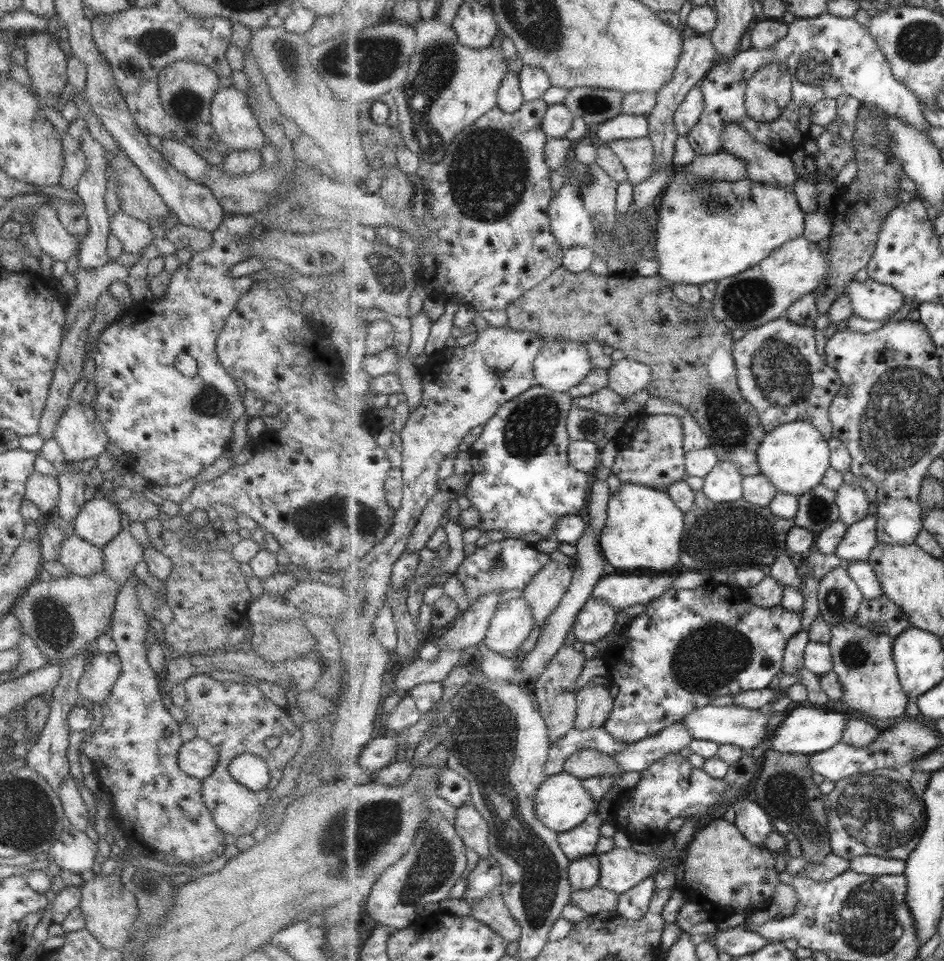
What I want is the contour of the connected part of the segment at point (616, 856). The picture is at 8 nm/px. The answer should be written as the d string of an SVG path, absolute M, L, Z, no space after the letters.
M614 847L598 857L602 864L599 886L618 895L630 891L639 883L652 881L663 869L655 856L636 852L631 847Z

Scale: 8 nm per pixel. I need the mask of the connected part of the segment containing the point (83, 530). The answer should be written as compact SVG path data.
M96 497L87 500L76 514L72 535L102 548L119 533L119 513L117 506L109 500Z

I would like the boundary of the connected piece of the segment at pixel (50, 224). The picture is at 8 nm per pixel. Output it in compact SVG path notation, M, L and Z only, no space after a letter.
M53 205L37 206L33 213L33 224L35 225L33 234L39 248L51 257L53 262L65 263L76 252L76 248L79 248L79 240L63 228Z

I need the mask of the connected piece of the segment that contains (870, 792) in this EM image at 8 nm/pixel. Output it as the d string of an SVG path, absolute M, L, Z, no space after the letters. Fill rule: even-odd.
M876 769L871 773L865 774L859 772L849 778L840 780L835 783L834 789L828 795L825 795L825 808L827 808L827 816L829 816L829 834L831 834L833 854L849 860L861 855L874 854L907 861L911 857L911 853L918 848L918 844L926 832L928 814L925 801L922 799L922 796L918 796L914 789L911 788L910 779L907 780L905 776L901 776L901 772L897 772L897 769Z

